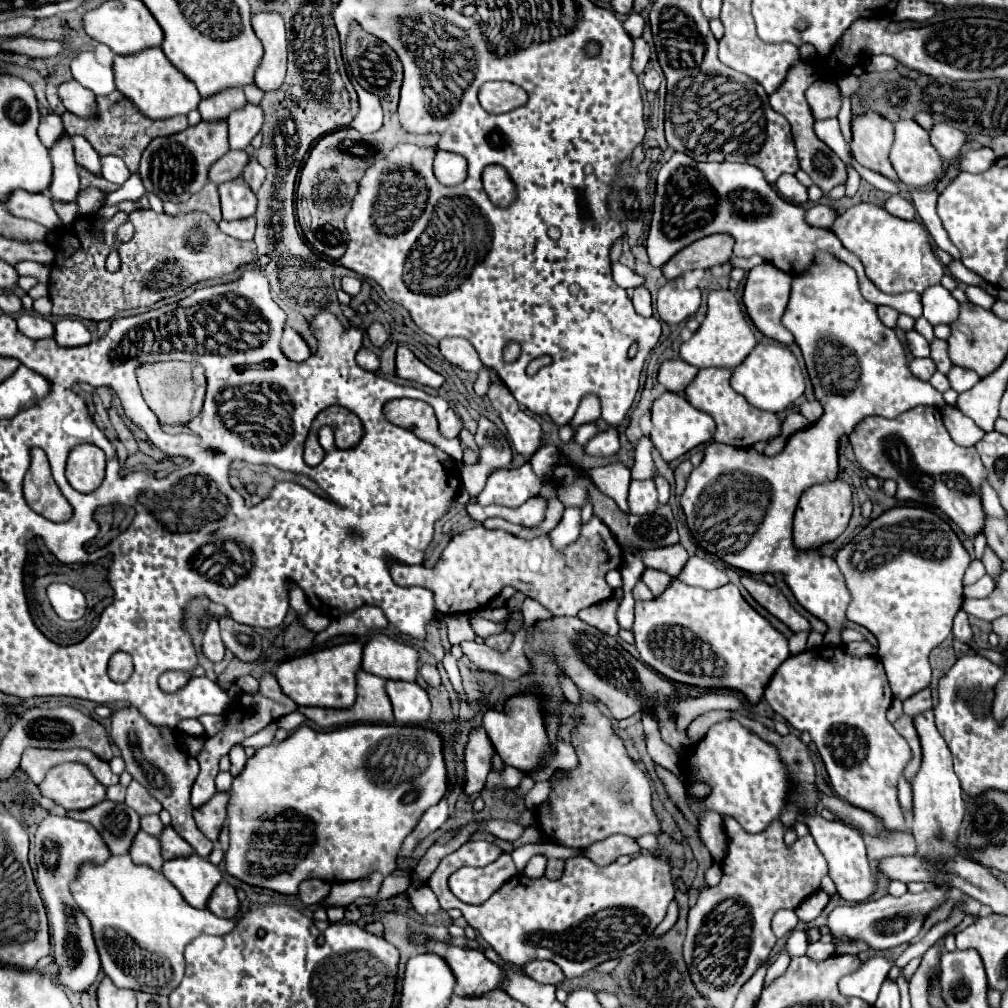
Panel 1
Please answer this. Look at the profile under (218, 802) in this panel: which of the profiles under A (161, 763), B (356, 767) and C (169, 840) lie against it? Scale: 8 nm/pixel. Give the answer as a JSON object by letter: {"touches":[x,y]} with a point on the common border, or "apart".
{"A":{"touches":[199,828]},"B":{"touches":[226,807]},"C":"apart"}

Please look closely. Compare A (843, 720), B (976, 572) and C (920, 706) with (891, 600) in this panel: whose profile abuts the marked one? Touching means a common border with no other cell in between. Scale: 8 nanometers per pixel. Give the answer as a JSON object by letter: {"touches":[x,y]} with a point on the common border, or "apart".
{"A":{"touches":[885,674]},"B":{"touches":[964,573]},"C":{"touches":[915,693]}}

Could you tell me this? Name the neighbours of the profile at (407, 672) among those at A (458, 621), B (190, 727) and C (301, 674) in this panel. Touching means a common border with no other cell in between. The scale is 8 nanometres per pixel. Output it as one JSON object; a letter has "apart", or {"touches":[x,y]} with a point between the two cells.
{"A":"apart","B":"apart","C":{"touches":[362,656]}}

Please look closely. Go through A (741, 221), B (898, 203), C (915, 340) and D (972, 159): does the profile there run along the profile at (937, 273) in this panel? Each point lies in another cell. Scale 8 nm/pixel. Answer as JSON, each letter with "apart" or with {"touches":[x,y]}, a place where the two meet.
{"A":{"touches":[865,271]},"B":{"touches":[895,216]},"C":"apart","D":"apart"}

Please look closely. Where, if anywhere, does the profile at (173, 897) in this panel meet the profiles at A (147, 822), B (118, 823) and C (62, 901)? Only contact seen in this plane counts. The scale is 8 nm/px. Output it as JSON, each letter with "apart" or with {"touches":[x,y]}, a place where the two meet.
{"A":"apart","B":{"touches":[120,854]},"C":{"touches":[83,912]}}

